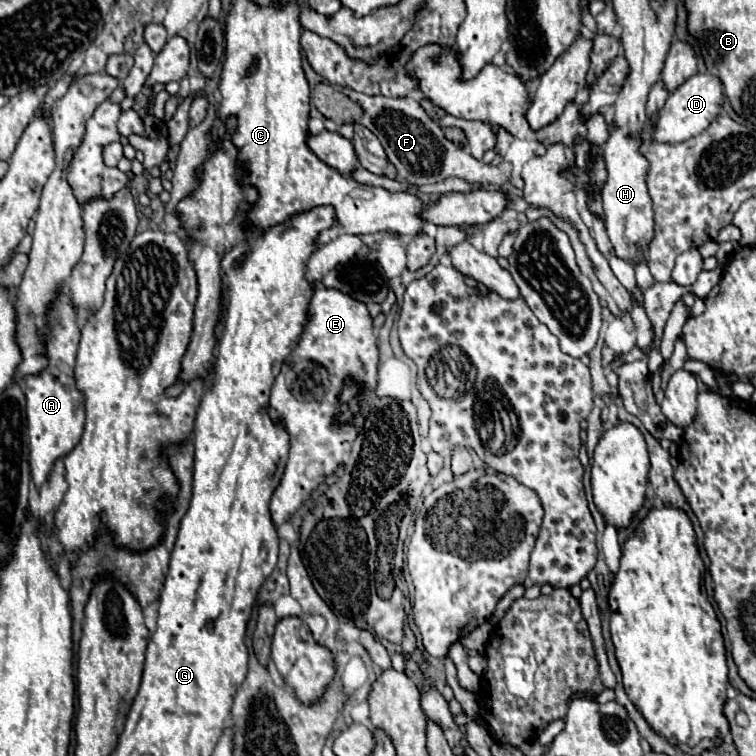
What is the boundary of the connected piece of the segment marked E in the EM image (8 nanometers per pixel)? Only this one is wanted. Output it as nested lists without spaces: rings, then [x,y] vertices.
[[[316,287],[310,321],[288,363],[292,371],[282,371],[276,377],[270,395],[270,415],[282,419],[290,433],[290,457],[270,501],[276,527],[286,523],[312,491],[344,463],[344,455],[352,449],[376,401],[378,345],[368,307],[338,289]]]

